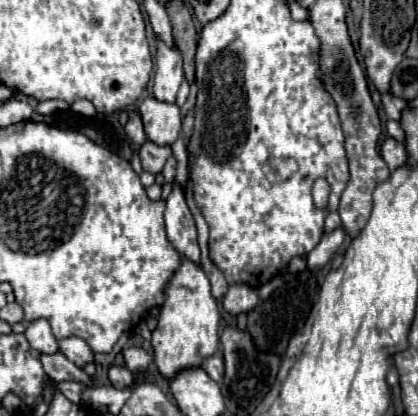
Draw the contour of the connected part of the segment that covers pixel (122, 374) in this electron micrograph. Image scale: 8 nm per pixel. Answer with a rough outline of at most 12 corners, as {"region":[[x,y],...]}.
{"region":[[112,365],[108,379],[116,389],[124,389],[134,381],[128,369]]}

